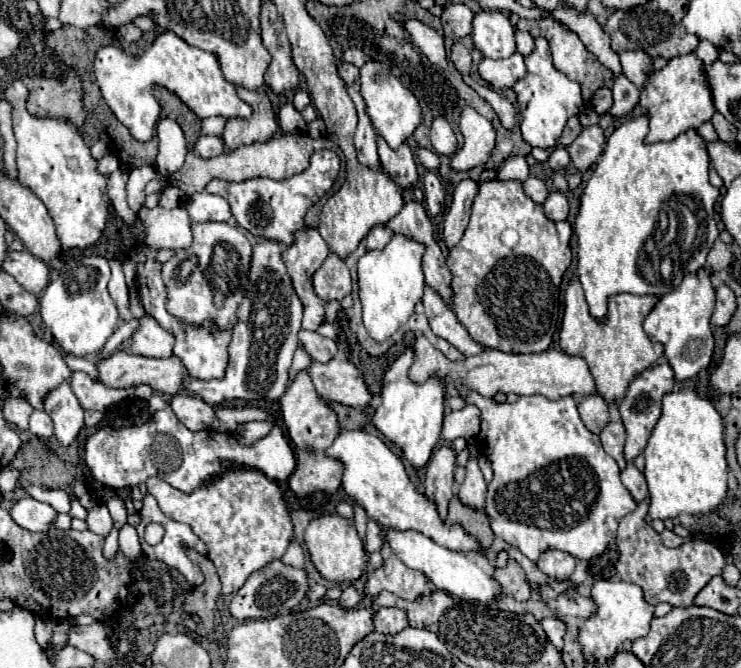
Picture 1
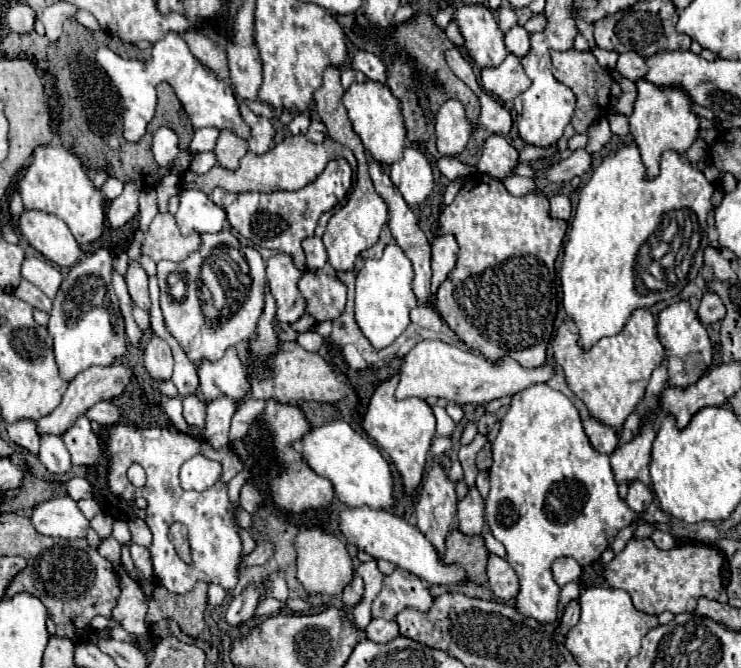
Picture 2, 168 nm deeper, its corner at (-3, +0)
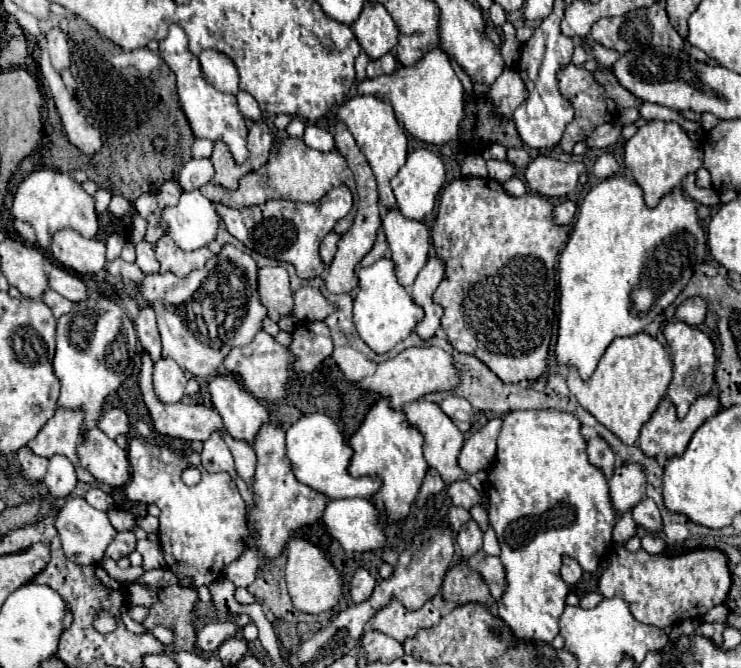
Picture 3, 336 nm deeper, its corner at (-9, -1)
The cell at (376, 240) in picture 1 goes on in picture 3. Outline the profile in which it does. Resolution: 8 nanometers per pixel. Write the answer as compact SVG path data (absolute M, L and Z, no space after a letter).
M380 229L380 231L378 231L378 239L376 239L372 251L362 259L360 265L362 265L362 267L366 267L366 265L374 265L378 259L382 259L382 257L386 257L386 255L388 255L388 241L386 241L384 231Z

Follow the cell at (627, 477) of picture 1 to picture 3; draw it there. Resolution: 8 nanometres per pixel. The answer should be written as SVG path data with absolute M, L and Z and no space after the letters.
M644 497L638 505L634 505L632 509L632 517L638 525L646 527L648 531L658 533L662 529L662 519L660 519L660 511L656 507L656 503L650 497Z

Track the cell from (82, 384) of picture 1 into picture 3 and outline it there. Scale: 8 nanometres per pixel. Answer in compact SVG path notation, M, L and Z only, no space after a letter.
M108 409L102 413L100 417L100 425L98 425L110 439L114 439L120 433L128 433L128 417L122 409Z

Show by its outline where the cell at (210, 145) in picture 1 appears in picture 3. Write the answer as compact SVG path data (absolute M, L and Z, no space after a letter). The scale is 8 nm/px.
M190 159L182 167L182 171L178 175L178 183L182 185L184 191L192 191L192 189L200 189L208 181L212 181L212 177L214 177L214 169L212 169L210 159Z

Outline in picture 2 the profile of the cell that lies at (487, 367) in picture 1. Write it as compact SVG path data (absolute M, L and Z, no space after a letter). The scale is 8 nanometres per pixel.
M422 340L402 358L396 398L446 398L456 404L486 404L502 396L518 394L532 384L542 384L550 376L554 376L550 366L522 368L508 356L494 364L474 352L464 352L440 340Z

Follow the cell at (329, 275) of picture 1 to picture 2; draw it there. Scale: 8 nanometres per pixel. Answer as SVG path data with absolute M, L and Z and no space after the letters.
M308 270L298 282L298 290L306 300L306 314L314 320L336 320L346 306L346 286L334 272Z

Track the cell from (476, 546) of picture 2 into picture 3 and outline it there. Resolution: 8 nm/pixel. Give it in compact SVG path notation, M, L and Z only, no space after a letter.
M460 559L446 573L442 595L444 599L458 601L458 603L482 603L486 607L494 603L492 595L488 593L488 585L484 585L480 573L472 573L472 569L468 569L468 563L464 559Z

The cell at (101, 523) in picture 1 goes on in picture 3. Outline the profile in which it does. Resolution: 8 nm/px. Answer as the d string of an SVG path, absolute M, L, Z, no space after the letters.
M142 539L136 543L136 551L144 557L142 567L144 569L156 569L156 567L164 567L164 557L162 557L162 549L158 543L152 543L148 539Z

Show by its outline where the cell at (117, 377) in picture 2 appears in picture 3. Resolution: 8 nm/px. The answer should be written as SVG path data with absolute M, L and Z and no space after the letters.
M58 409L54 417L30 441L30 449L48 459L56 453L66 455L76 465L78 479L84 483L94 483L94 477L86 469L80 467L78 457L76 457L76 445L80 441L82 423L84 423L82 409Z

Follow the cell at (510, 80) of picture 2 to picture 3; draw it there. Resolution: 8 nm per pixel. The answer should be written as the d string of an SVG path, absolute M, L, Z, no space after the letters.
M510 67L504 69L504 73L490 85L490 93L488 93L494 107L498 107L498 111L504 117L512 117L514 109L526 99L526 95L528 95L528 89L524 81L520 79L518 71Z

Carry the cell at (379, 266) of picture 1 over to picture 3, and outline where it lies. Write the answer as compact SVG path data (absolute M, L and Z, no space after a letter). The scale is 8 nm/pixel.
M384 257L370 267L358 267L356 275L360 279L354 299L354 325L358 329L358 335L372 351L388 353L396 343L412 333L416 323L424 317L424 311L398 283L396 265L392 265L390 257Z

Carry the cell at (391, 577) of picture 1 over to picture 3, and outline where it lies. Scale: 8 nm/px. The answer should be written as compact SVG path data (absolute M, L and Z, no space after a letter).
M390 601L384 609L380 609L372 619L372 629L382 631L400 643L408 637L416 635L422 627L432 627L440 621L440 611L432 605L432 601L426 601L420 609L410 611L400 605L400 601Z

